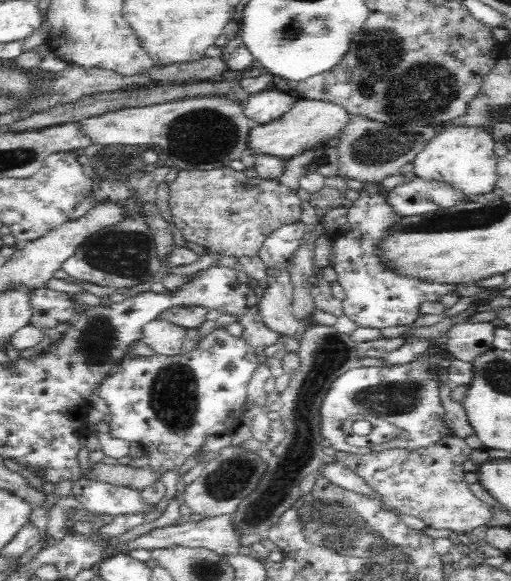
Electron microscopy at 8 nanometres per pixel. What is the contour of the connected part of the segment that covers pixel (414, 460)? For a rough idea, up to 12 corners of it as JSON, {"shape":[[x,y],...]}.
{"shape":[[453,435],[415,451],[342,462],[383,504],[427,527],[469,533],[492,507],[465,482]]}

